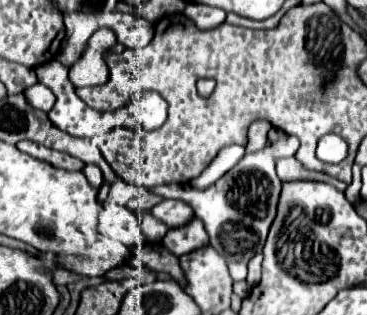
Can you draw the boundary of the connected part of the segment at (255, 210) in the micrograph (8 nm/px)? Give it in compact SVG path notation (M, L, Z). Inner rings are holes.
M284 135L276 142L268 144L266 148L244 154L244 158L228 170L216 184L208 186L206 190L196 190L190 184L168 184L148 188L152 194L162 198L176 198L192 206L194 214L204 222L204 228L210 238L210 246L224 256L228 262L248 262L254 254L262 252L268 228L274 220L278 192L280 192L280 178L276 176L276 160L278 156L295 156L299 148L299 140L292 135Z

